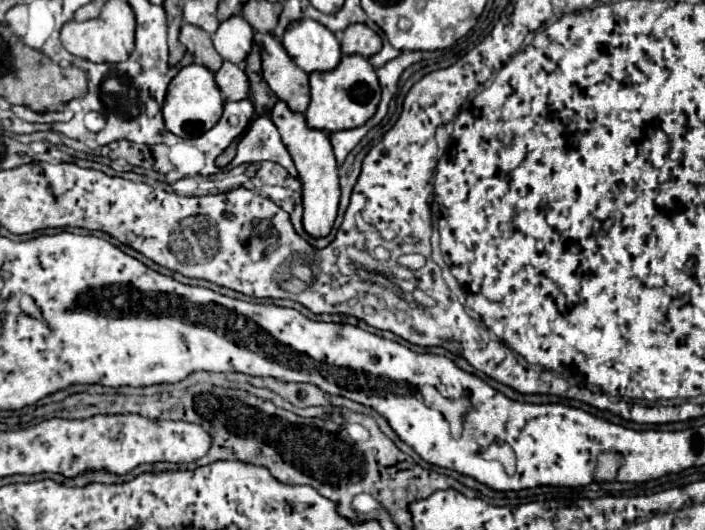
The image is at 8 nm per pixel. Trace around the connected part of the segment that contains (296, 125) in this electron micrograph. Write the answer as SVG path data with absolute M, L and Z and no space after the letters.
M279 100L273 106L271 120L277 126L277 130L281 132L283 144L289 150L289 154L299 170L299 180L303 184L303 206L305 206L303 226L313 238L327 236L333 228L333 222L337 216L337 206L339 206L339 194L341 194L339 192L337 162L335 162L335 154L333 154L329 136L323 130L309 128L305 122L305 116L289 110L289 106L283 100Z

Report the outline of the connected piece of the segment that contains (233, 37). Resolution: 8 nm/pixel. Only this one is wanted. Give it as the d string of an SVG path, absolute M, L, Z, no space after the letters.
M231 16L211 34L211 40L223 60L243 64L253 44L253 28L241 16Z

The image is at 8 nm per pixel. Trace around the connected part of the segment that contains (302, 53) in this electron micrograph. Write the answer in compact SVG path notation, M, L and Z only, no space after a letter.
M295 20L287 26L283 46L305 72L327 72L341 60L341 46L331 30L315 20Z

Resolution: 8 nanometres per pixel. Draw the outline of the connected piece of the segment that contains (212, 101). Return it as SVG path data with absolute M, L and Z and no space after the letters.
M189 64L181 68L167 88L167 96L165 96L161 112L165 118L167 130L173 132L175 136L195 138L211 130L219 122L223 112L223 96L215 84L213 74L201 64Z

